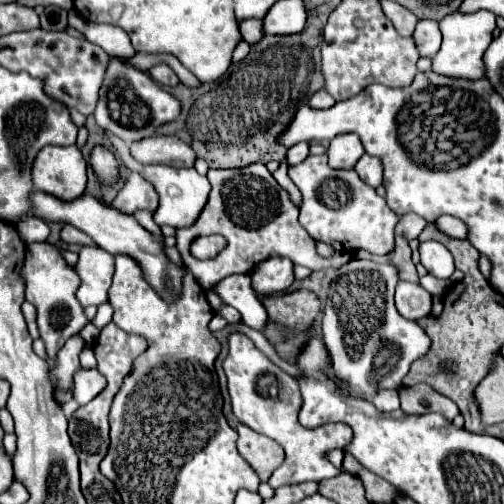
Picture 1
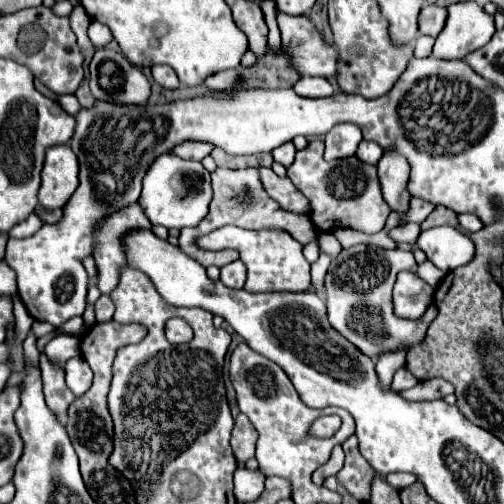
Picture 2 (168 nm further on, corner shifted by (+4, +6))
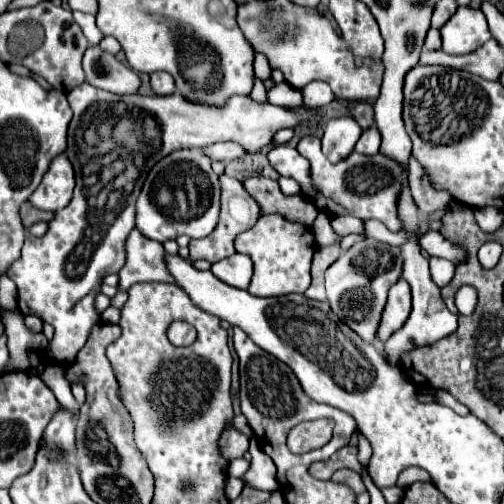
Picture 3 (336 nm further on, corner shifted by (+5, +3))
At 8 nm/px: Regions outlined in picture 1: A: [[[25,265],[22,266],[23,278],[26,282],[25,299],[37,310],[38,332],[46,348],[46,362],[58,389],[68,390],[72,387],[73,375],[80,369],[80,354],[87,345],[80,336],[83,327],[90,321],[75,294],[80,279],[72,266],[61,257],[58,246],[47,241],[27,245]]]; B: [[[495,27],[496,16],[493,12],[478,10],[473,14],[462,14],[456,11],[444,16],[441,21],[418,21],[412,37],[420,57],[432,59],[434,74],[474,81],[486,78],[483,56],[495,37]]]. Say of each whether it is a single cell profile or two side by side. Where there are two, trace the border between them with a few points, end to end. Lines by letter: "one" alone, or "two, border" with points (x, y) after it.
A: two, border (79, 334), (74, 334), (57, 351), (56, 361), (51, 370)
B: two, border (438, 21), (441, 43), (432, 59)

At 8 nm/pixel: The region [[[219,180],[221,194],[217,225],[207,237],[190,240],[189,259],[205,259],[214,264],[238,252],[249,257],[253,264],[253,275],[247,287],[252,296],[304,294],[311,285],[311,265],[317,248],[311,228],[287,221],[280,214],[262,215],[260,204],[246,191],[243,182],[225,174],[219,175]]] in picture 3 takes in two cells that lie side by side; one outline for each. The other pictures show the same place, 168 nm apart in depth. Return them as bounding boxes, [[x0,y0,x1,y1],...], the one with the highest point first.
[[189,174,262,264],[234,214,315,297]]

